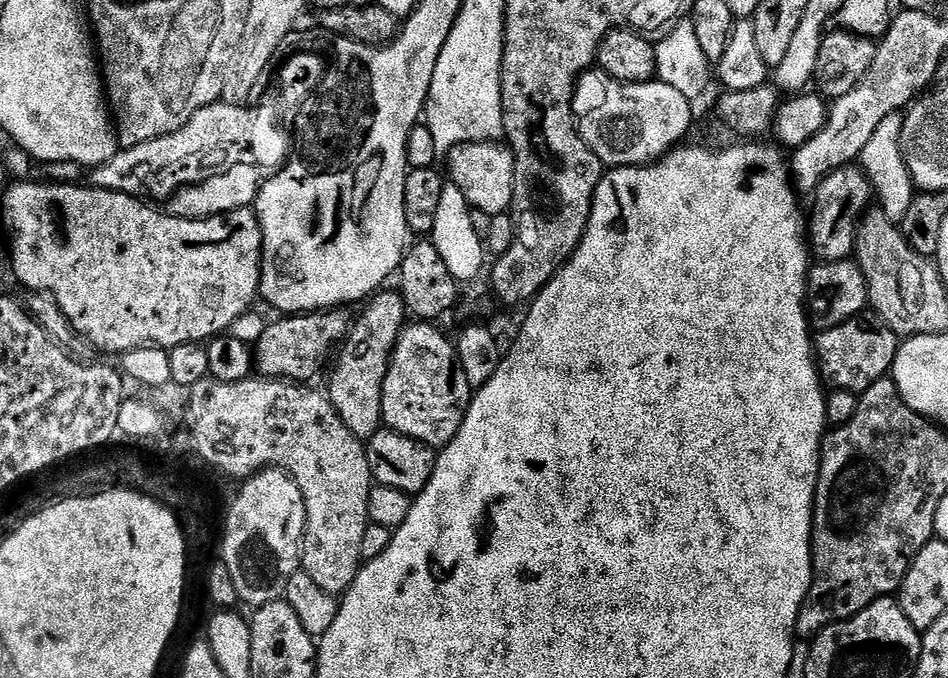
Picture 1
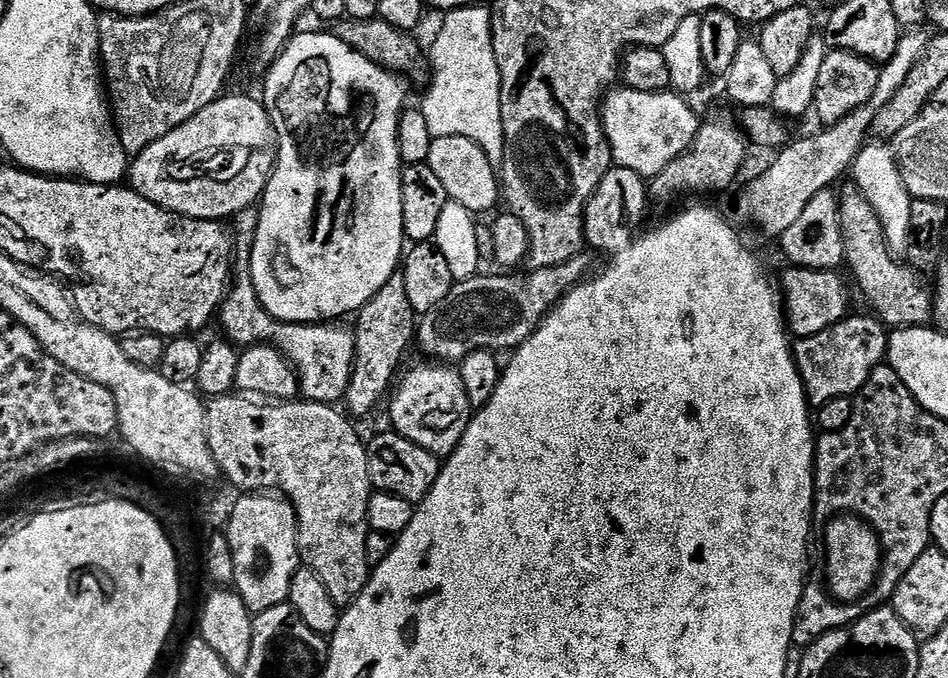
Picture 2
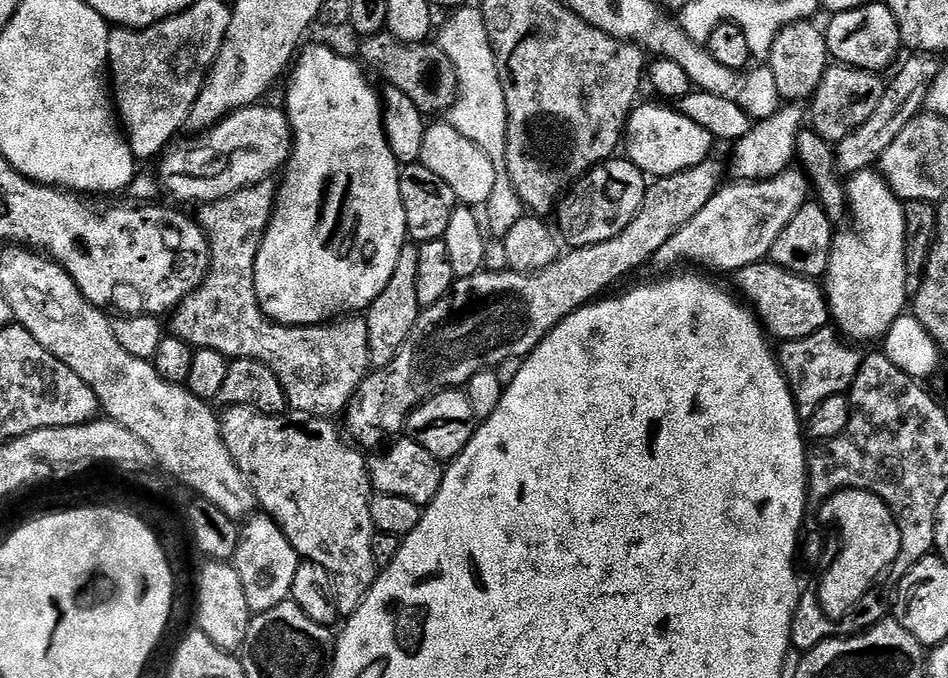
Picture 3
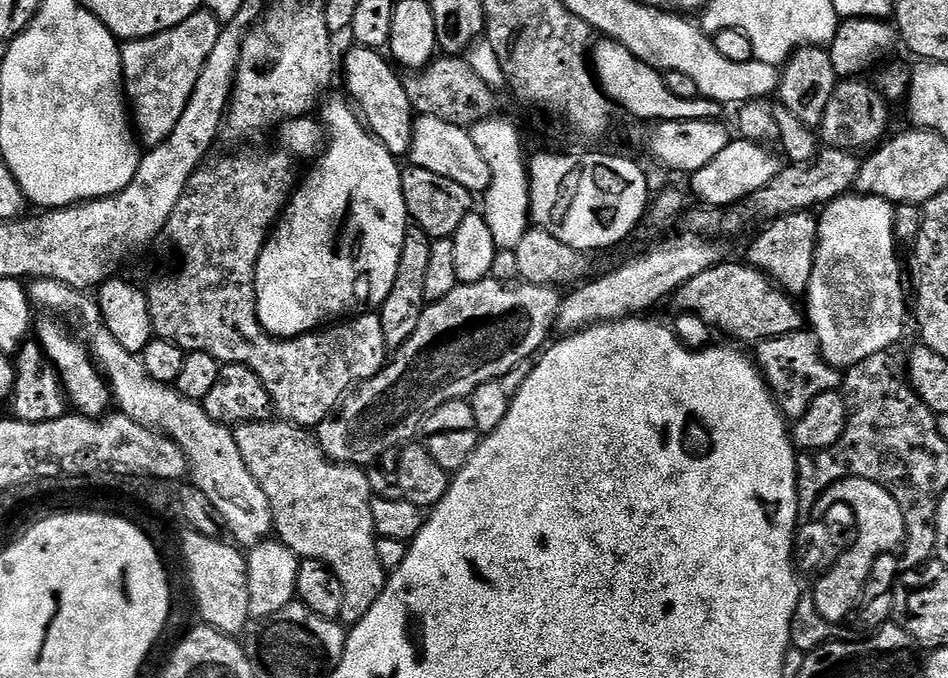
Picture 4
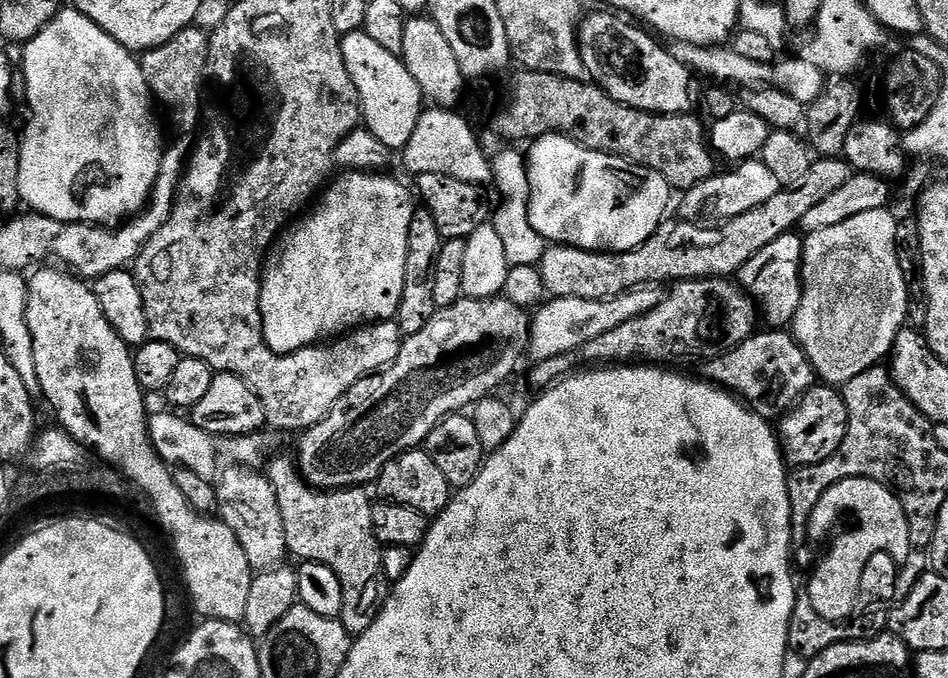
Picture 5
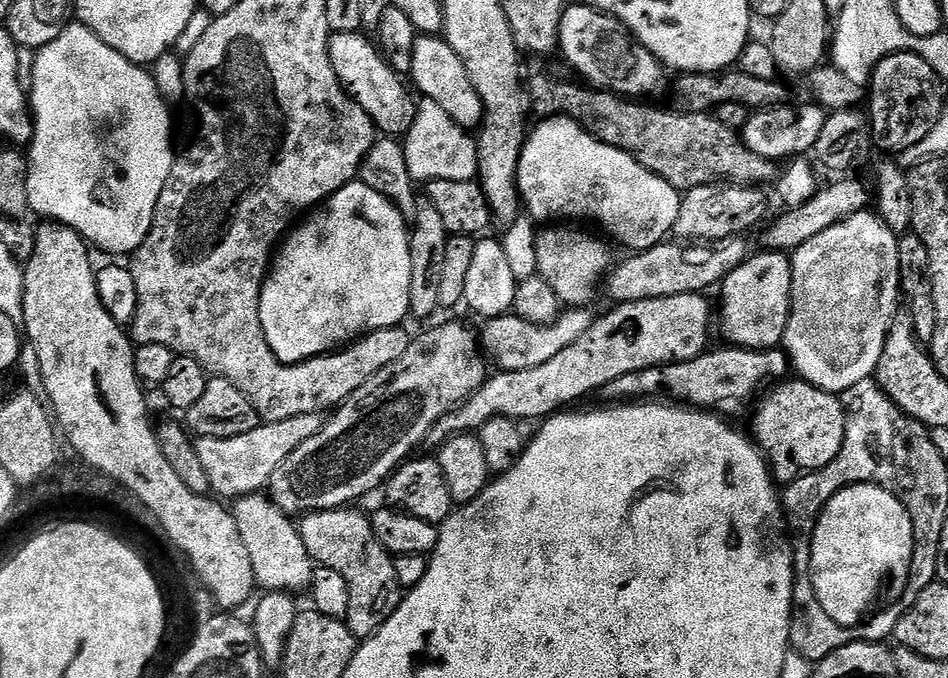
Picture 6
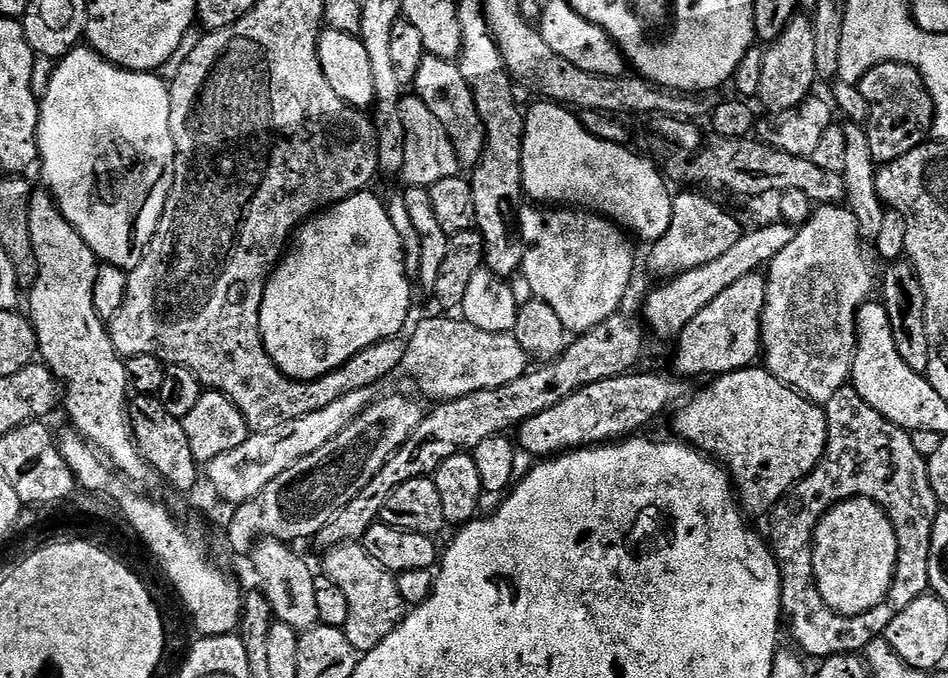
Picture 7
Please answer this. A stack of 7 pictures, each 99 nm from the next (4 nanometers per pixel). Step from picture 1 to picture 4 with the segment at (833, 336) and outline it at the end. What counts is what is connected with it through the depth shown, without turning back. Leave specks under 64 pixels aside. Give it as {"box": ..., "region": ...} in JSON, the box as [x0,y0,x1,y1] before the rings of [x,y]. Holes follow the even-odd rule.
{"box":[754,330,842,422],"region":[[[801,330],[794,334],[782,334],[782,338],[761,340],[755,345],[754,363],[760,369],[764,383],[767,384],[772,399],[783,412],[785,421],[795,422],[810,410],[814,398],[827,392],[837,391],[842,384],[842,376],[835,368],[825,362],[820,353],[818,338],[810,330]]]}

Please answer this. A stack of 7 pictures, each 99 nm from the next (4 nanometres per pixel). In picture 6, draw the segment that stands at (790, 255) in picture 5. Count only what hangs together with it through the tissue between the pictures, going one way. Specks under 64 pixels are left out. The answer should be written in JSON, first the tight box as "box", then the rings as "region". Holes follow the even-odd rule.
{"box":[718,250,792,348],"region":[[[760,250],[760,253],[749,255],[747,260],[742,261],[734,271],[732,271],[725,280],[720,281],[718,285],[718,293],[720,292],[720,304],[718,300],[718,332],[720,328],[720,336],[725,345],[734,348],[775,348],[781,343],[784,336],[785,324],[788,321],[788,314],[791,311],[792,304],[792,262],[785,253],[773,252],[771,250]]]}

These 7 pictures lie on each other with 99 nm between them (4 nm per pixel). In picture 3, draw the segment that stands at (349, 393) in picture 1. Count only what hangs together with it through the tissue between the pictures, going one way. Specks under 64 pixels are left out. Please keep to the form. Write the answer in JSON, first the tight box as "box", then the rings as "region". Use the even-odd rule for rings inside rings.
{"box":[366,243,422,369],"region":[[[405,243],[402,254],[398,254],[398,266],[394,266],[394,274],[390,274],[390,282],[386,282],[386,290],[374,298],[374,302],[366,310],[368,333],[370,334],[370,358],[373,369],[384,368],[398,354],[398,350],[410,338],[410,330],[414,330],[414,322],[418,322],[422,311],[418,302],[418,254],[419,247],[415,243]]]}

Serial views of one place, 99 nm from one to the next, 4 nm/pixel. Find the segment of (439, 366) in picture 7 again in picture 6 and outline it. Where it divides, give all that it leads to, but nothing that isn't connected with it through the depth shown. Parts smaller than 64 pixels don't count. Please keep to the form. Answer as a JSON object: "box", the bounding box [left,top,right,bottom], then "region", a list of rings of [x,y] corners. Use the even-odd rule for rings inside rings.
{"box":[482,306,593,372],"region":[[[572,306],[567,310],[561,311],[560,315],[550,324],[531,324],[523,320],[521,316],[515,314],[505,314],[489,319],[484,328],[484,340],[482,336],[482,348],[489,357],[496,359],[496,368],[501,372],[513,372],[514,370],[530,370],[530,366],[542,366],[542,362],[550,362],[554,354],[561,350],[566,350],[570,342],[580,338],[592,325],[593,313],[588,313],[589,309],[584,306]]]}

